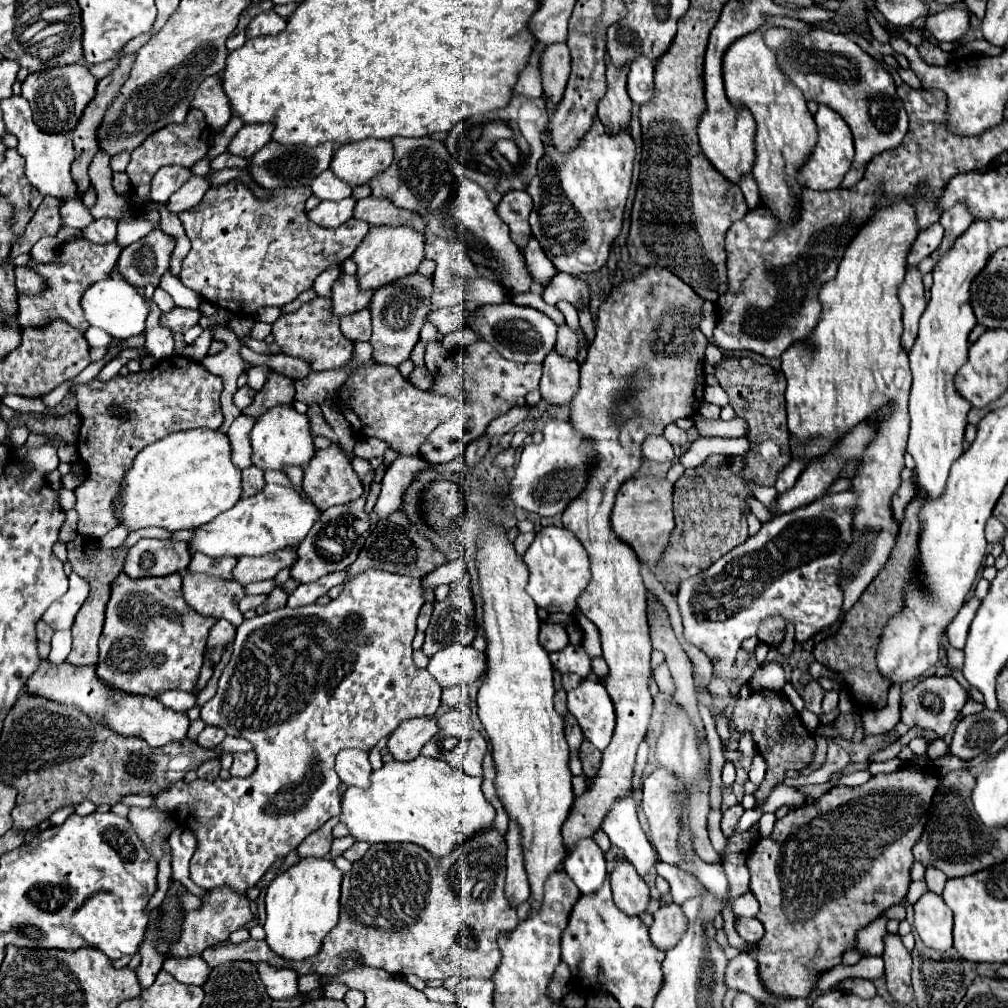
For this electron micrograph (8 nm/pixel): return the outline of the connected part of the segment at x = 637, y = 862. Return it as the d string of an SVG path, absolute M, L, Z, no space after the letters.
M632 795L612 805L612 813L608 813L608 817L604 819L602 829L610 837L612 845L624 851L624 855L628 857L628 861L636 867L640 875L654 869L656 853L638 823L636 805L634 805Z

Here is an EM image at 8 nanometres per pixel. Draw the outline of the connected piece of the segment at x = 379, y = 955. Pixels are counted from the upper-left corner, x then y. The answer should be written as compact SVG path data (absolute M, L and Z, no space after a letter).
M494 827L484 833L484 839L486 843L464 843L442 859L432 857L426 849L412 843L370 845L366 855L344 875L340 921L326 935L322 951L314 957L286 961L272 953L266 941L254 939L238 945L222 941L212 949L204 949L200 957L208 967L226 961L264 961L274 967L290 967L298 975L334 975L350 967L350 961L340 961L340 953L356 949L362 955L364 965L400 977L414 973L424 981L444 981L452 975L460 979L490 979L502 959L498 937L500 933L510 933L518 925L518 915L504 897L506 843Z

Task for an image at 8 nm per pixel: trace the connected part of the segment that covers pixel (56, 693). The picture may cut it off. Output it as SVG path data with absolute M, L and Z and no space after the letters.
M42 659L38 671L28 679L28 693L52 699L56 703L60 701L62 705L76 705L92 721L104 721L116 733L122 733L122 735L142 737L152 747L162 747L170 741L186 739L186 733L190 727L190 719L186 713L172 711L152 697L126 695L122 691L116 691L96 677L94 667L74 667L70 663L50 665L46 659Z

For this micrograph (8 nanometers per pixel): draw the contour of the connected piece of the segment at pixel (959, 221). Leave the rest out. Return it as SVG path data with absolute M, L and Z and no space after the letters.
M954 205L954 209L948 209L948 213L942 213L940 223L946 229L946 233L944 233L942 245L932 253L934 263L938 263L940 253L946 253L952 247L952 243L956 241L956 237L962 235L972 221L974 221L974 217L972 217L972 213L968 213L968 209L964 209L964 205Z

